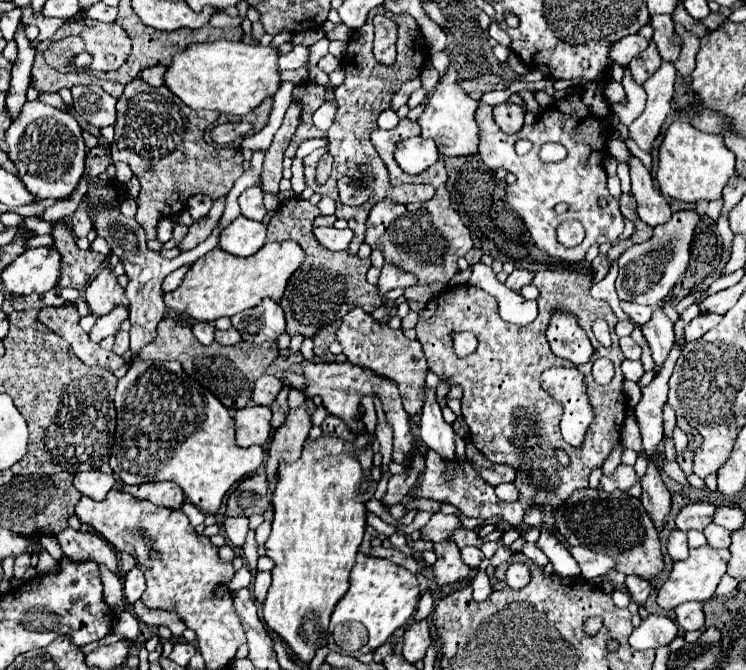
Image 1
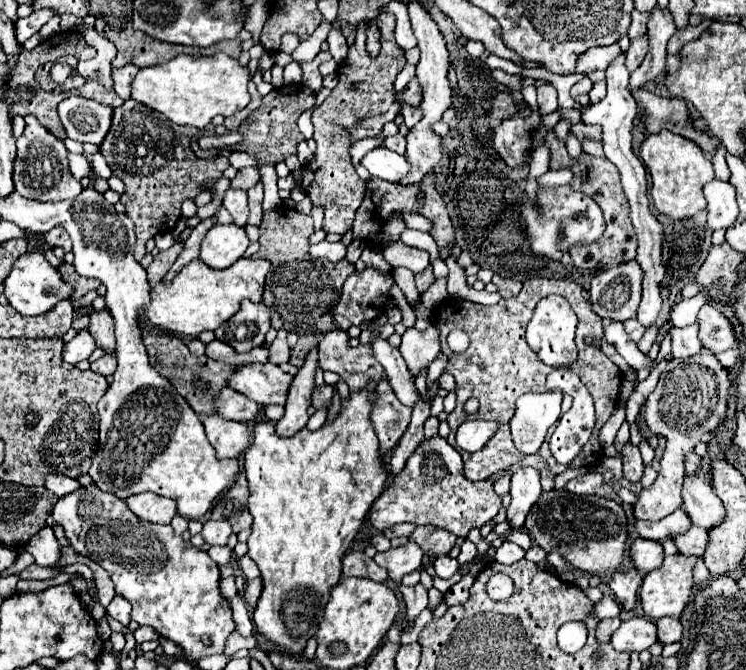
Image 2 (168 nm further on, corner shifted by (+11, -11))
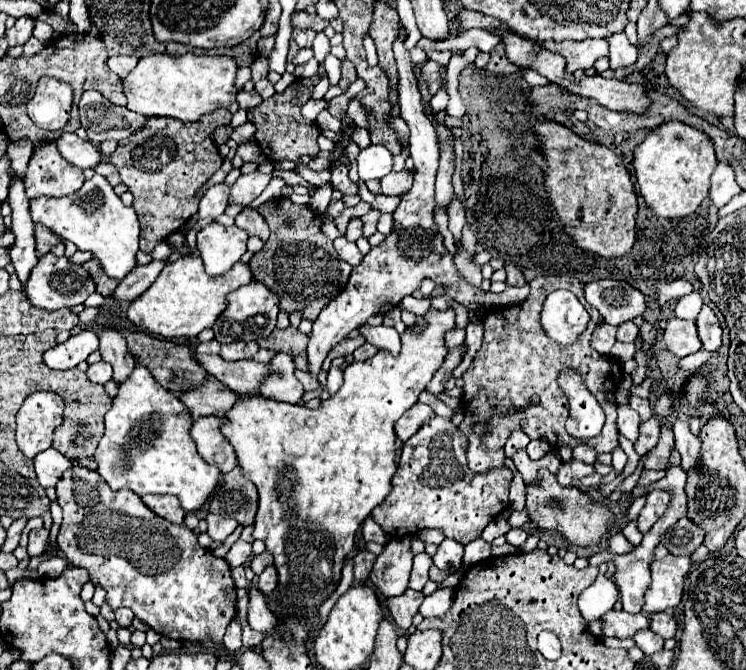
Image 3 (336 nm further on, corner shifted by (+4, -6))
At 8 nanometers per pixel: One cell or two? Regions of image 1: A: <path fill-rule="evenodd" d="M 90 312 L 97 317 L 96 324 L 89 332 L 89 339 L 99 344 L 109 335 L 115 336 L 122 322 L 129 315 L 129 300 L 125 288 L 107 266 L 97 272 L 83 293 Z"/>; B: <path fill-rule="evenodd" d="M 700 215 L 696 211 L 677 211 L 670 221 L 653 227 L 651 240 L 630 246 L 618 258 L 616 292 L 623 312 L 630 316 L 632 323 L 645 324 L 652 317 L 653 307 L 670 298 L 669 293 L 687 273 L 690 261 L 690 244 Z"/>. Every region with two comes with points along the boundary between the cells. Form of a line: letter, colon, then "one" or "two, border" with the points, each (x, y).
A: two, border (127, 308), (125, 306), (115, 307), (107, 314), (97, 317)
B: two, border (621, 302), (647, 304), (652, 307)

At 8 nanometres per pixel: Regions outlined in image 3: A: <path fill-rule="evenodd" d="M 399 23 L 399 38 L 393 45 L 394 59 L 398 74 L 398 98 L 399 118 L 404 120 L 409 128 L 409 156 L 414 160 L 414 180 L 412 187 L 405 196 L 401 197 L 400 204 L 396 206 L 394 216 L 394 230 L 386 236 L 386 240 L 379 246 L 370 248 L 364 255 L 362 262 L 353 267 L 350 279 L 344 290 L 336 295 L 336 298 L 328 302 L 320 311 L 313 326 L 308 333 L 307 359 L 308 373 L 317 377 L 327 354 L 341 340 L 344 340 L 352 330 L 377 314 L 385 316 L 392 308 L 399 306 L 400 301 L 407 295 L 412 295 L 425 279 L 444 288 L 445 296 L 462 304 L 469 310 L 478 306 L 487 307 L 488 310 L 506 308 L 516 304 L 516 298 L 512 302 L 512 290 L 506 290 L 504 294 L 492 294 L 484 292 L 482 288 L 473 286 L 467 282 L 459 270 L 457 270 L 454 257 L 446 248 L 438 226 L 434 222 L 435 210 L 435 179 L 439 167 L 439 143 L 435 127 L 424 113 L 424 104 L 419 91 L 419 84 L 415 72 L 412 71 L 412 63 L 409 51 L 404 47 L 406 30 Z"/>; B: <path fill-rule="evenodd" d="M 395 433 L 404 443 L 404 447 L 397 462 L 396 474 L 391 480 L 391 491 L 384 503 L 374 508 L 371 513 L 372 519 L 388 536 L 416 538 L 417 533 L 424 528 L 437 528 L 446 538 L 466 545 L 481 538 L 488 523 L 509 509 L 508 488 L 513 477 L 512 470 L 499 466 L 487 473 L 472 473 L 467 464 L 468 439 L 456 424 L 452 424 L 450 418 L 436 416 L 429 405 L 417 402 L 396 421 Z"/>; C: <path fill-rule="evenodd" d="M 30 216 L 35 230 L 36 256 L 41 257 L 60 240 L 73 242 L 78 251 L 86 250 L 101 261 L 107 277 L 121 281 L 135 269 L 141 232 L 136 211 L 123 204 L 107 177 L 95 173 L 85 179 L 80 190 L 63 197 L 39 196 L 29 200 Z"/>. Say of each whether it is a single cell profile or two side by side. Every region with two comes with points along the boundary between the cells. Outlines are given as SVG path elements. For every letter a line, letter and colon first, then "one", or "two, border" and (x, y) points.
A: one
B: two, border (434, 415), (418, 429), (405, 443)
C: two, border (33, 223), (45, 225), (60, 239)

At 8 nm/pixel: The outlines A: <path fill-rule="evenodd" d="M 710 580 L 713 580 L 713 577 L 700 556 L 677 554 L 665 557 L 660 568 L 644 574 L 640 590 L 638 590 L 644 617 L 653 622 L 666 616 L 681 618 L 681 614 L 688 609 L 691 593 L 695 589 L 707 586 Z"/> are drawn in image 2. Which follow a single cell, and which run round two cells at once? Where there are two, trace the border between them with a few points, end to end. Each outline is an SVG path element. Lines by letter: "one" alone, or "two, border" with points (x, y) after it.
A: two, border (701, 559), (693, 568), (695, 588)

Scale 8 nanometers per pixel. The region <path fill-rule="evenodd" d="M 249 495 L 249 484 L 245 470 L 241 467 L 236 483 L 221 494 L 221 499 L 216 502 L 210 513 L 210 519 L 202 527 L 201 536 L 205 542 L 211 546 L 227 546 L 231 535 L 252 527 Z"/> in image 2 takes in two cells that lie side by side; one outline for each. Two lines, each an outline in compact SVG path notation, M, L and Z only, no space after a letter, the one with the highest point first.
M240 468L236 483L221 494L219 501L212 509L211 520L222 520L229 522L234 534L242 529L252 527L252 515L249 511L248 498L250 495L249 484L246 479L245 470Z
M209 520L202 527L201 536L211 546L227 546L231 535L234 535L229 522Z

